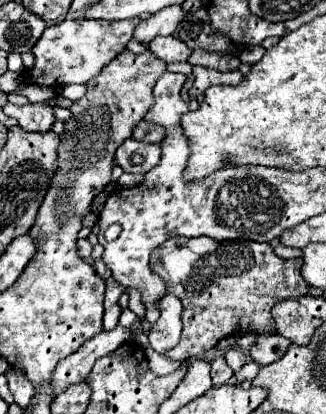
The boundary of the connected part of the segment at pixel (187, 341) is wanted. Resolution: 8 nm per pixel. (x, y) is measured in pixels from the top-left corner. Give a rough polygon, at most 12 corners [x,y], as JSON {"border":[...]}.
{"border":[[168,239],[152,271],[182,301],[192,359],[274,329],[308,293],[302,259],[268,243]]}

